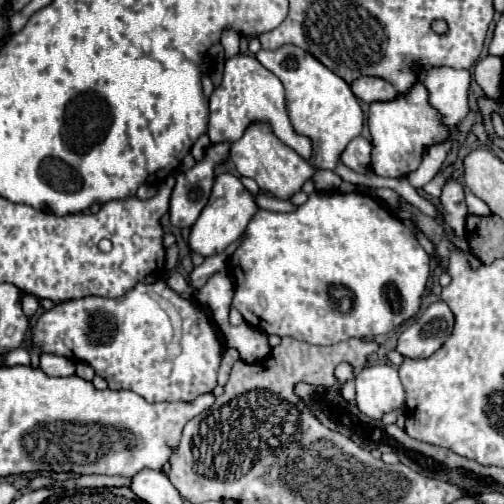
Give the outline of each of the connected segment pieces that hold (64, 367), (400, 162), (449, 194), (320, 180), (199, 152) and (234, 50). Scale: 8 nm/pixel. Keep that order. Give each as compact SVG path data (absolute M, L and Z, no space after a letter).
M42 353L40 355L40 369L44 373L56 375L56 377L76 373L76 367L74 367L72 359L66 359L66 357L60 357L60 355L54 355L54 353Z
M414 65L416 81L408 93L396 95L390 101L376 101L370 105L368 127L372 135L372 169L380 177L404 177L418 169L422 163L422 155L434 143L444 143L450 139L450 131L446 131L446 123L442 123L442 115L430 107L430 99L426 99L426 87L422 87L422 67Z
M450 179L440 195L442 201L442 221L454 235L464 235L464 221L466 221L466 203L464 203L464 189L458 181Z
M318 171L318 173L312 177L312 181L316 183L318 189L322 189L322 191L326 191L326 193L338 191L338 187L340 187L340 183L342 183L342 179L340 179L338 175L334 175L332 171Z
M207 134L202 135L193 145L191 149L191 154L196 161L203 159L208 145L211 143Z
M224 31L222 39L220 39L226 59L230 59L230 55L238 55L238 45L240 45L240 37L234 31Z

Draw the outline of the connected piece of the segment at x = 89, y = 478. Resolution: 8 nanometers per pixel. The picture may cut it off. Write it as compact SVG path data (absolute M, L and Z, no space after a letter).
M87 475L77 479L77 487L104 488L104 487L122 487L130 485L128 479L124 477L110 477L106 475Z

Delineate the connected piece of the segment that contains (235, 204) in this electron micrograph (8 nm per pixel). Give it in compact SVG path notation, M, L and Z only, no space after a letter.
M220 173L216 177L214 191L210 195L208 205L200 213L198 221L192 225L192 233L188 239L190 249L204 255L204 257L222 253L230 243L234 243L246 231L246 223L250 223L250 219L256 215L256 211L258 211L256 195L250 193L236 175Z

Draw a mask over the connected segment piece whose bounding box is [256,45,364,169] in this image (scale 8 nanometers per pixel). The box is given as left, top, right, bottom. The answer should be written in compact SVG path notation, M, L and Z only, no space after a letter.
M282 45L274 51L262 49L256 53L256 59L282 81L286 89L288 115L296 133L310 137L314 143L314 157L310 163L318 169L334 169L344 147L358 137L364 127L364 113L350 85L314 59L314 55L302 51L302 47Z

